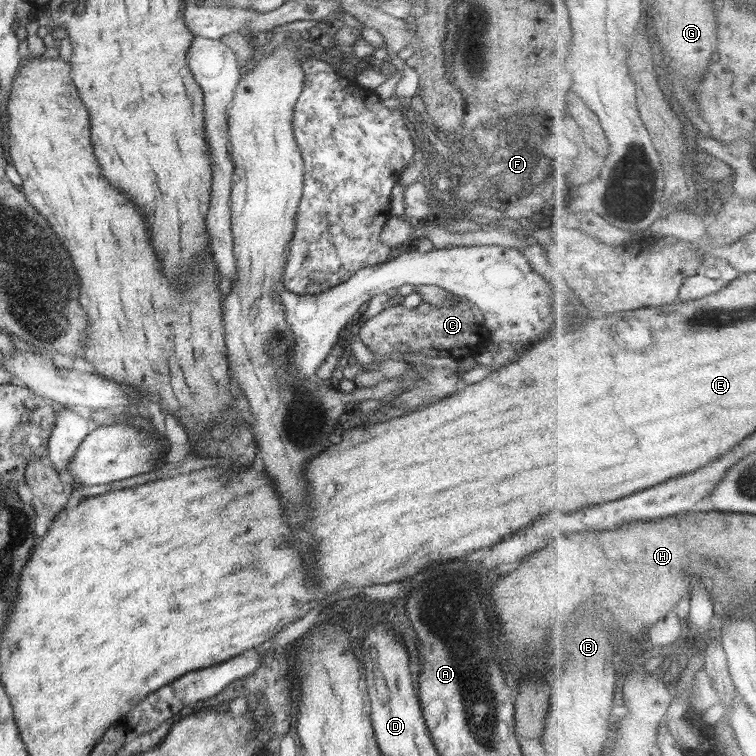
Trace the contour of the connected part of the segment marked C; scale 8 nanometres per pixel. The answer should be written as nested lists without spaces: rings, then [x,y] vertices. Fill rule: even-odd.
[[[453,295],[453,303],[449,305],[434,306],[422,301],[413,309],[402,304],[389,304],[376,317],[360,323],[359,337],[361,341],[375,354],[381,356],[380,362],[395,357],[403,358],[402,351],[397,350],[400,344],[410,346],[410,354],[423,354],[424,356],[449,356],[460,360],[467,356],[475,357],[486,350],[485,342],[491,342],[485,319],[481,310],[472,301],[464,297]]]

